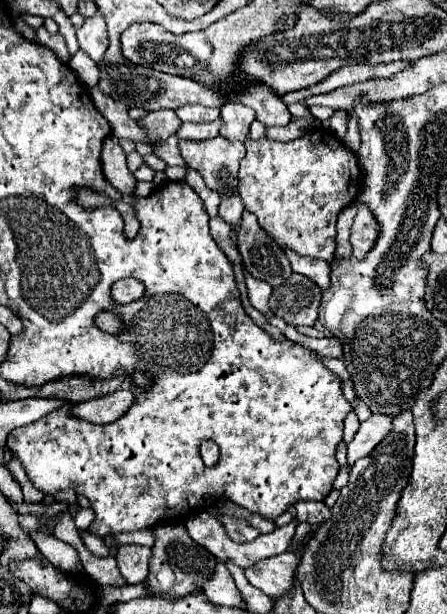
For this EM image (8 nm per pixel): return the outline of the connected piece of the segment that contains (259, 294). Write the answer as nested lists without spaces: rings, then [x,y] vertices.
[[[245,274],[245,280],[247,280],[247,290],[249,290],[249,300],[251,304],[263,312],[265,316],[273,316],[271,308],[269,308],[269,296],[271,296],[271,286],[265,286],[263,282],[257,282],[253,276],[247,276]]]

